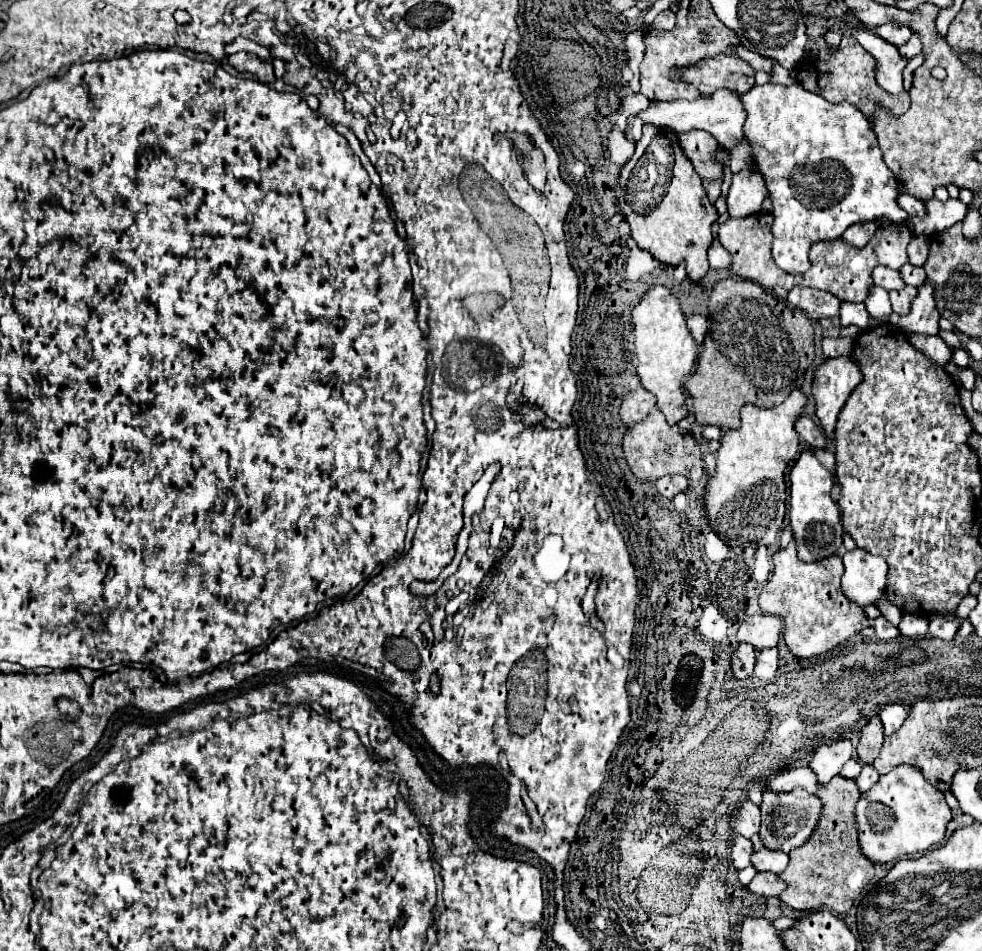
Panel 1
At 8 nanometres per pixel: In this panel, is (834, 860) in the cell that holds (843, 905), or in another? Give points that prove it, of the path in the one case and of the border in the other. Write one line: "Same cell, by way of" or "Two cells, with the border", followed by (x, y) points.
Same cell, by way of (840, 883)

